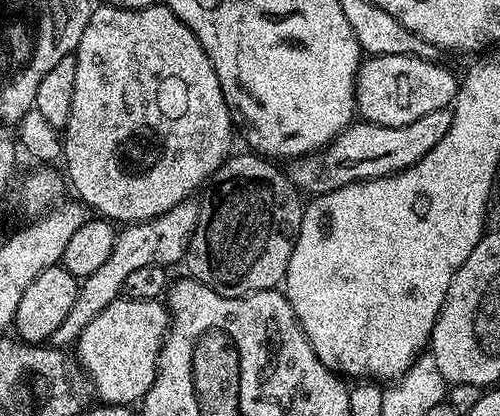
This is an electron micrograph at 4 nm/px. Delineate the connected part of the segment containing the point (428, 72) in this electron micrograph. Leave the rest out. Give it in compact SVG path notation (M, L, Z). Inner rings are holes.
M376 54L367 57L358 68L358 81L354 88L356 110L365 121L375 122L377 126L403 126L420 120L428 112L445 110L458 94L459 79L438 60L416 58L412 54Z

